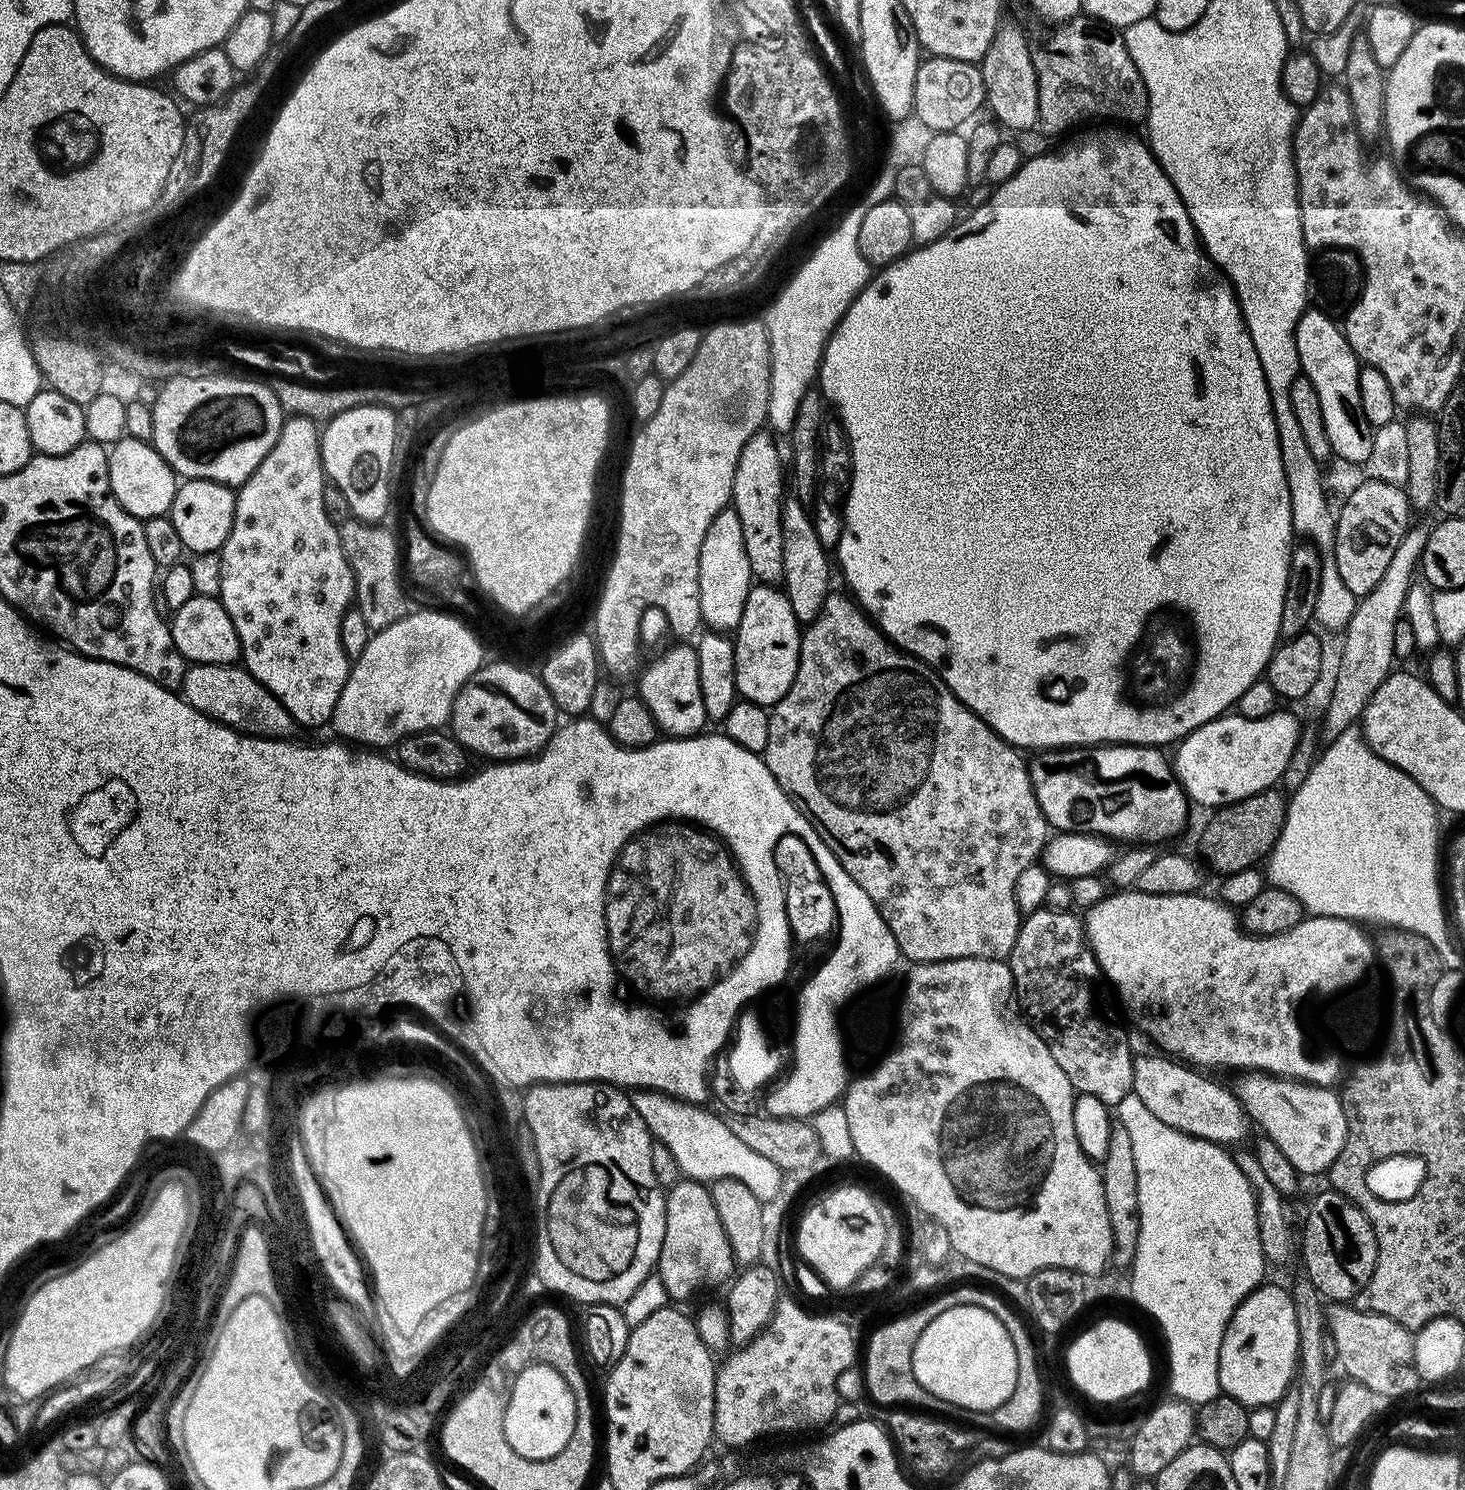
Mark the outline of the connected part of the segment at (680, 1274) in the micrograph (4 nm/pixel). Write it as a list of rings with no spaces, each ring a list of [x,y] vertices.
[[[680,1178],[667,1189],[664,1205],[666,1234],[654,1270],[666,1286],[669,1301],[688,1300],[707,1288],[727,1285],[737,1271],[738,1261],[732,1253],[726,1229],[718,1218],[718,1210],[714,1210],[711,1187],[699,1180]]]

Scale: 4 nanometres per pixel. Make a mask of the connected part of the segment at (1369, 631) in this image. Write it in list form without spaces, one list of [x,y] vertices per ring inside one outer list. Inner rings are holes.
[[[1409,527],[1408,533],[1402,538],[1402,542],[1398,542],[1398,550],[1394,550],[1394,558],[1390,558],[1390,566],[1386,566],[1386,574],[1382,574],[1378,586],[1374,586],[1374,590],[1370,590],[1370,594],[1359,597],[1354,614],[1343,629],[1344,649],[1340,652],[1340,665],[1336,668],[1336,677],[1332,680],[1332,697],[1329,698],[1328,709],[1324,712],[1324,732],[1322,728],[1322,736],[1325,741],[1327,741],[1326,739],[1338,739],[1355,720],[1357,723],[1363,717],[1370,698],[1374,698],[1374,690],[1378,690],[1378,686],[1382,686],[1382,682],[1394,670],[1392,660],[1397,659],[1394,650],[1394,626],[1398,626],[1398,622],[1405,615],[1404,603],[1406,602],[1407,592],[1414,583],[1412,575],[1417,575],[1420,567],[1420,556],[1424,552],[1424,547],[1428,541],[1428,533],[1429,529],[1427,527]]]

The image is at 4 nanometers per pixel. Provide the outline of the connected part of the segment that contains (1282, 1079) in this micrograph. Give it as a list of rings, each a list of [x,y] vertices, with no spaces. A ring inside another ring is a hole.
[[[1245,1072],[1237,1075],[1234,1091],[1240,1099],[1240,1105],[1248,1113],[1248,1119],[1253,1125],[1260,1127],[1259,1131],[1268,1136],[1278,1145],[1282,1154],[1290,1158],[1290,1166],[1294,1166],[1301,1177],[1316,1176],[1327,1173],[1334,1158],[1342,1154],[1342,1146],[1348,1137],[1348,1119],[1344,1113],[1344,1102],[1336,1096],[1331,1087],[1319,1084],[1305,1084],[1302,1080],[1289,1080],[1286,1076],[1270,1076],[1266,1072]]]

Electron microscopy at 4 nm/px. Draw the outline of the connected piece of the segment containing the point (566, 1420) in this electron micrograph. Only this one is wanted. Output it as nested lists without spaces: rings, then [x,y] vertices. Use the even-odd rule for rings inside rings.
[[[532,1364],[526,1370],[515,1373],[512,1384],[512,1393],[509,1391],[504,1405],[504,1429],[506,1430],[506,1442],[514,1446],[514,1450],[522,1458],[531,1460],[549,1460],[554,1458],[570,1442],[570,1434],[574,1434],[576,1425],[576,1396],[566,1386],[562,1374],[545,1364]]]

